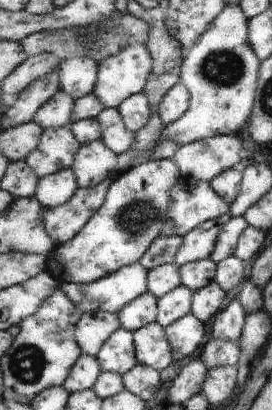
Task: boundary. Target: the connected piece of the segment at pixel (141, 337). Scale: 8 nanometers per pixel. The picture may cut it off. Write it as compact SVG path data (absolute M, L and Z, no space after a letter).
M158 322L150 323L135 332L135 343L140 364L162 371L170 365L170 347L166 329Z

